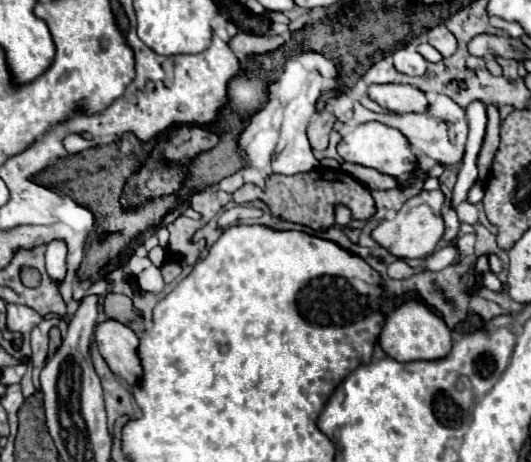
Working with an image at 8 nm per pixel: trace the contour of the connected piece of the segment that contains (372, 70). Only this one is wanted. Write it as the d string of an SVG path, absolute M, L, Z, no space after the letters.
M383 57L381 61L373 63L367 69L367 73L363 75L363 81L367 85L373 85L373 83L395 83L395 75L397 75L397 69L393 67L391 57Z

